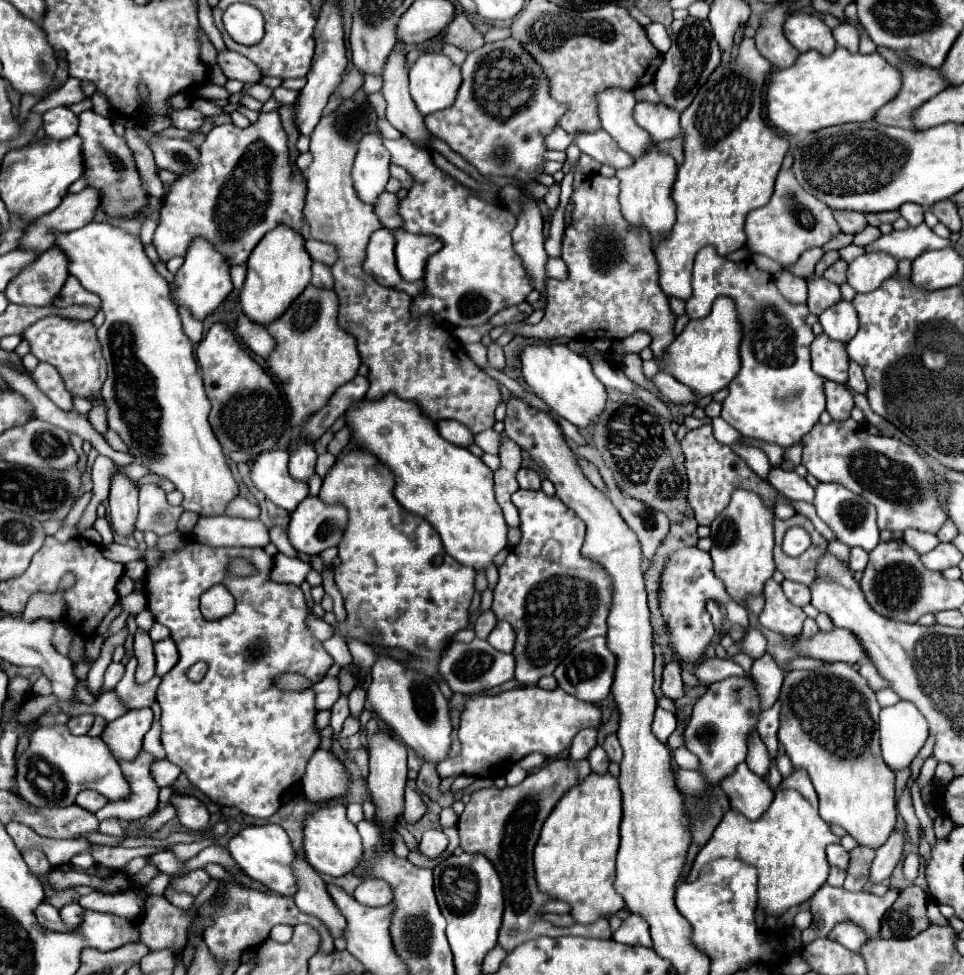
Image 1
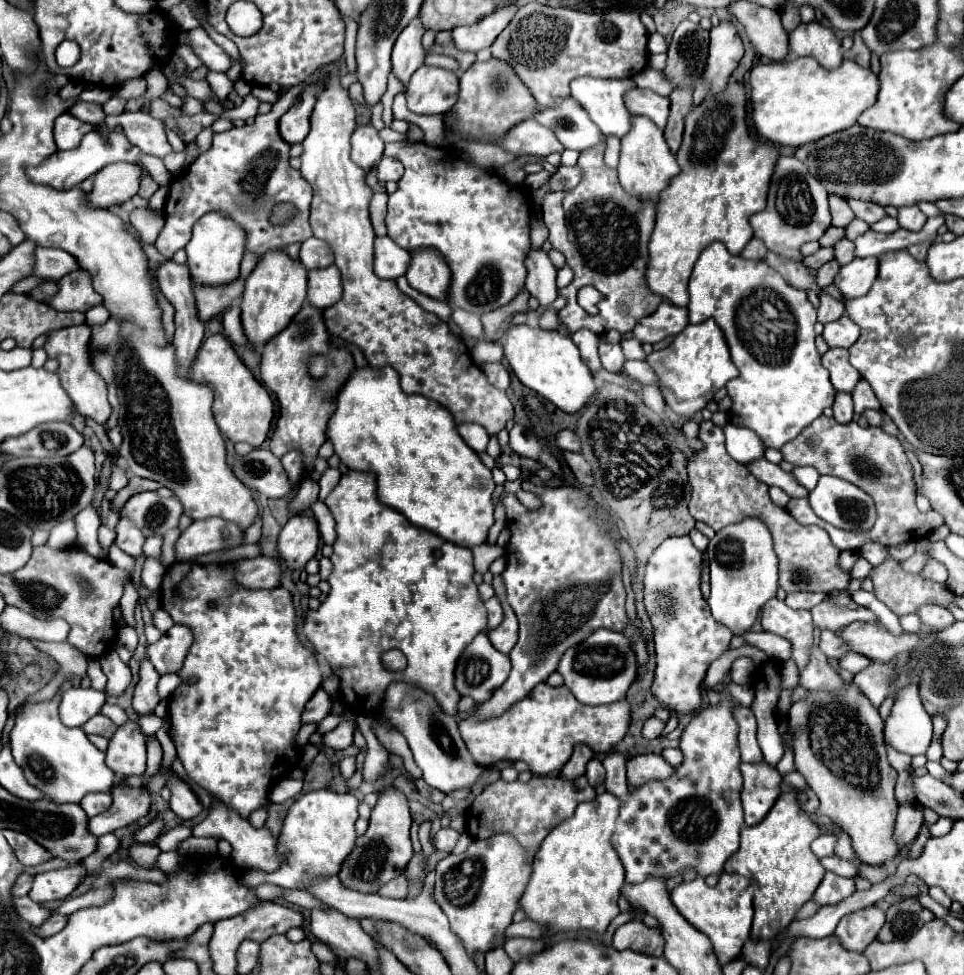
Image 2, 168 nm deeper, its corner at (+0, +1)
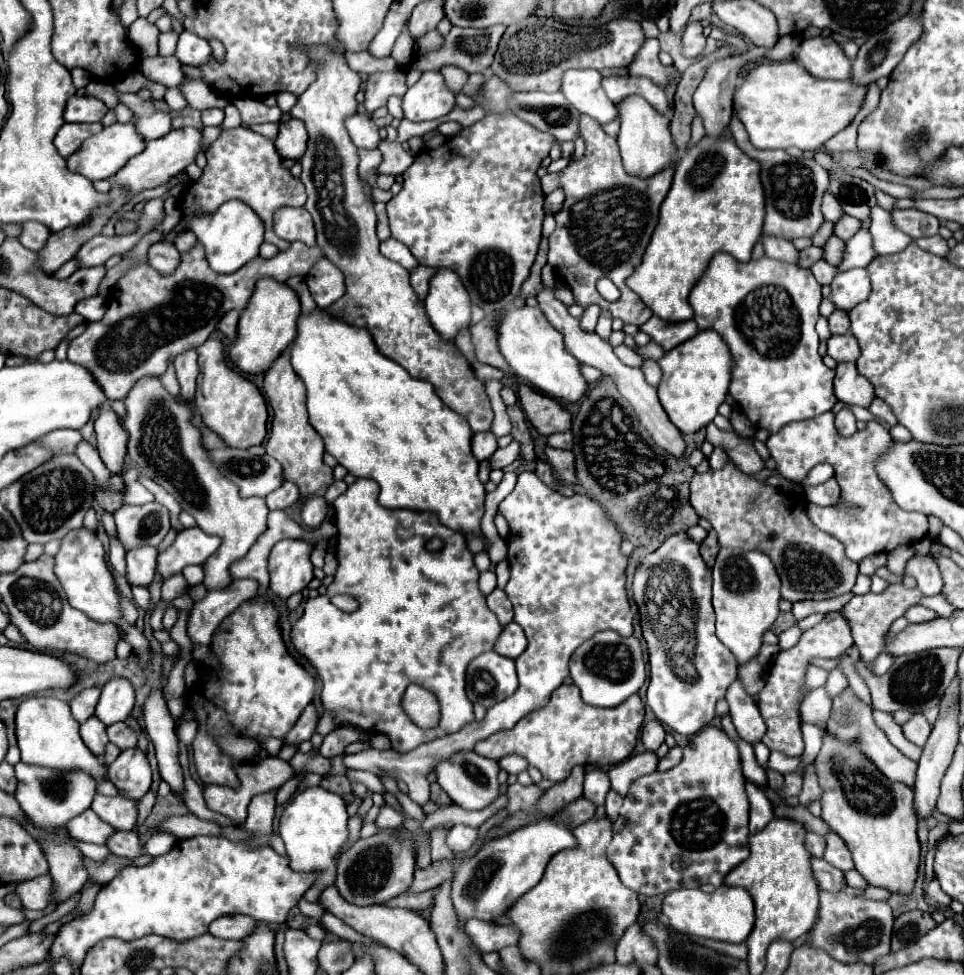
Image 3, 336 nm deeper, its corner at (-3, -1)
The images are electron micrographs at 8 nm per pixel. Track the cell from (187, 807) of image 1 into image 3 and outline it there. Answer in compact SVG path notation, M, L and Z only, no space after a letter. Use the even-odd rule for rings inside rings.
M160 687L152 689L144 703L144 725L146 725L146 735L154 745L162 779L170 785L172 793L182 799L184 771L178 761L178 739L174 735L174 717L166 707Z

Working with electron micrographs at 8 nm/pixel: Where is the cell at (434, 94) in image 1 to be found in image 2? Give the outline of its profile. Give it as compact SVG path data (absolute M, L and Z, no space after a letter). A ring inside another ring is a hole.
M421 65L407 87L407 109L419 115L447 113L457 103L459 79L441 67Z

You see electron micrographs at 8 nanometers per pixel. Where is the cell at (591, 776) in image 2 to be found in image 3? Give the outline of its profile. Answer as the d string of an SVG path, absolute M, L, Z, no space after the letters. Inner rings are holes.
M596 767L596 769L590 769L586 773L586 779L584 779L584 797L588 797L592 803L602 805L608 789L610 789L610 779L608 779L606 771Z

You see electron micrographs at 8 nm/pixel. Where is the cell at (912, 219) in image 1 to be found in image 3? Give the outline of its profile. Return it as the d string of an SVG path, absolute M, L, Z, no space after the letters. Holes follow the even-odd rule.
M894 209L892 219L894 219L894 225L898 225L898 229L902 229L912 239L938 233L938 219L918 209Z

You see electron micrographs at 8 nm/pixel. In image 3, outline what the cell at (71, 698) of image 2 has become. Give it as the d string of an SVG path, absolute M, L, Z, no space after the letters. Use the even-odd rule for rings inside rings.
M92 715L84 723L80 723L80 737L92 753L98 753L98 757L102 757L104 745L108 743L106 725L96 715Z

